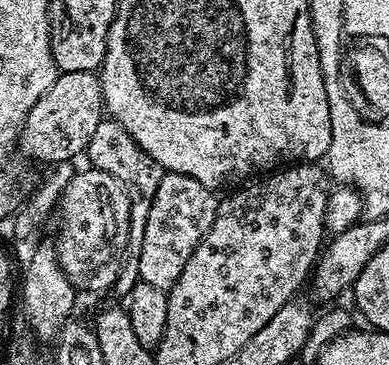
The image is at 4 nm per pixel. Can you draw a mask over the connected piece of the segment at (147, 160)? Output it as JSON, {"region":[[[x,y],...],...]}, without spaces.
{"region":[[[103,117],[100,125],[92,132],[92,141],[88,141],[84,152],[85,158],[90,158],[89,166],[95,171],[103,171],[122,184],[130,202],[130,220],[128,221],[128,249],[122,255],[120,277],[114,282],[113,294],[129,296],[130,291],[139,283],[138,270],[140,269],[140,248],[144,246],[144,225],[148,225],[148,209],[152,209],[152,197],[156,197],[156,189],[160,189],[163,170],[156,162],[120,125],[116,120]]]}

